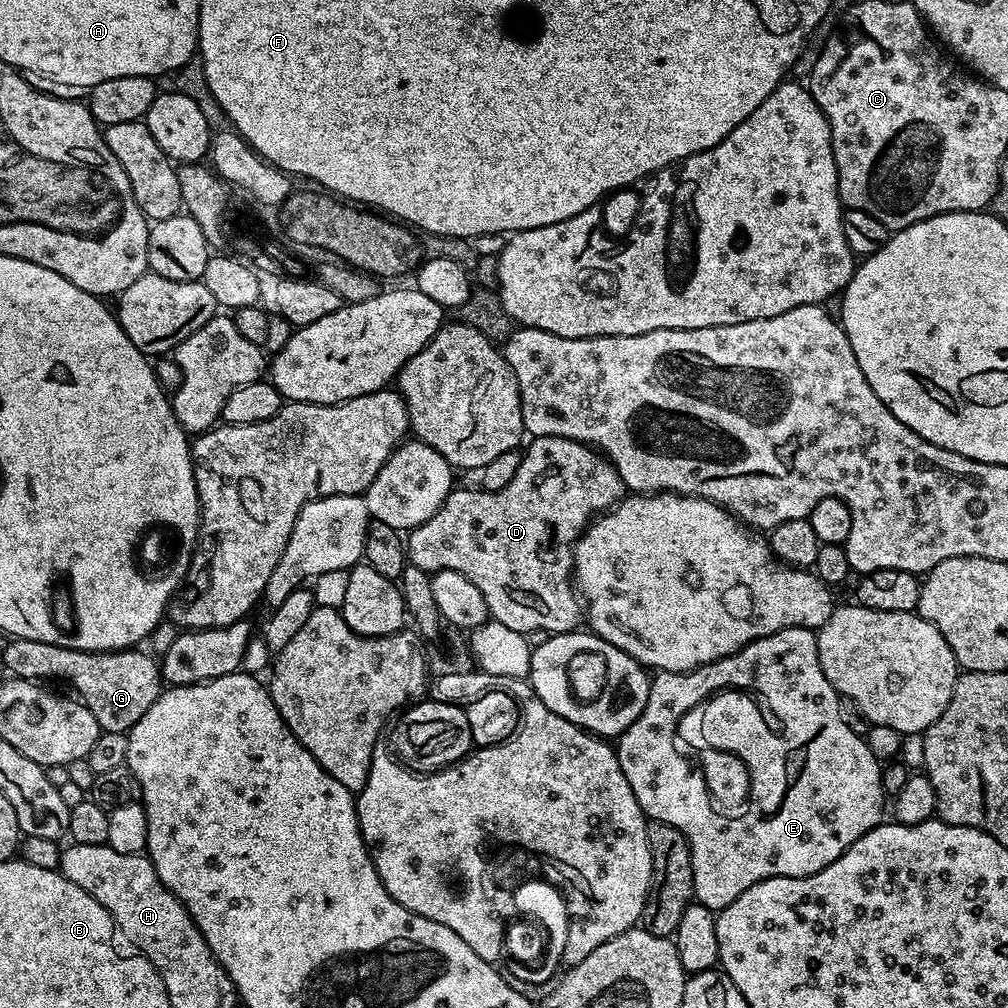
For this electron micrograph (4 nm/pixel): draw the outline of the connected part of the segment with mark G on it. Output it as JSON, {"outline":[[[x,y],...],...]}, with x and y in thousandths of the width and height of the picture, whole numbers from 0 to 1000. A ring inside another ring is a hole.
{"outline":[[[33,635],[7,636],[4,643],[4,659],[13,672],[33,677],[48,677],[51,671],[64,675],[72,683],[74,689],[97,712],[100,723],[105,726],[126,727],[128,722],[153,700],[161,686],[159,660],[145,648],[135,643],[125,643],[117,647],[86,647],[54,641],[50,637]]]}

